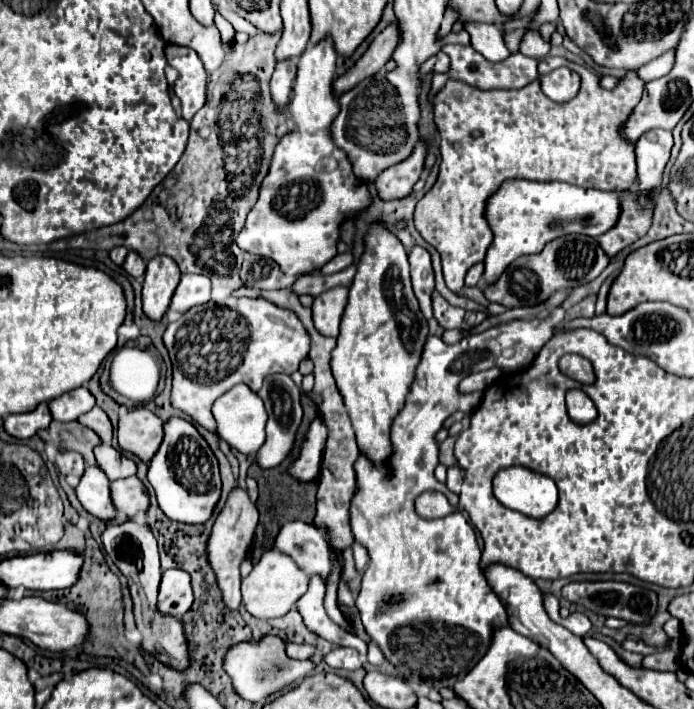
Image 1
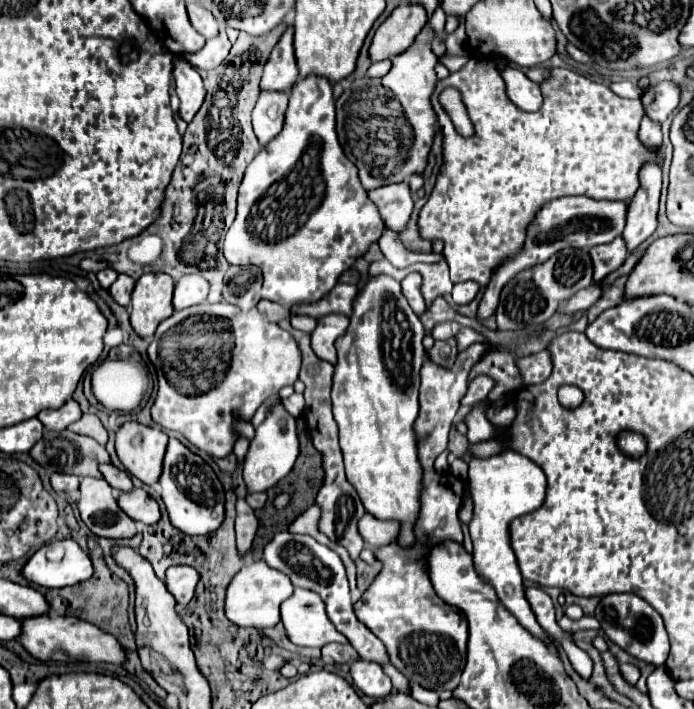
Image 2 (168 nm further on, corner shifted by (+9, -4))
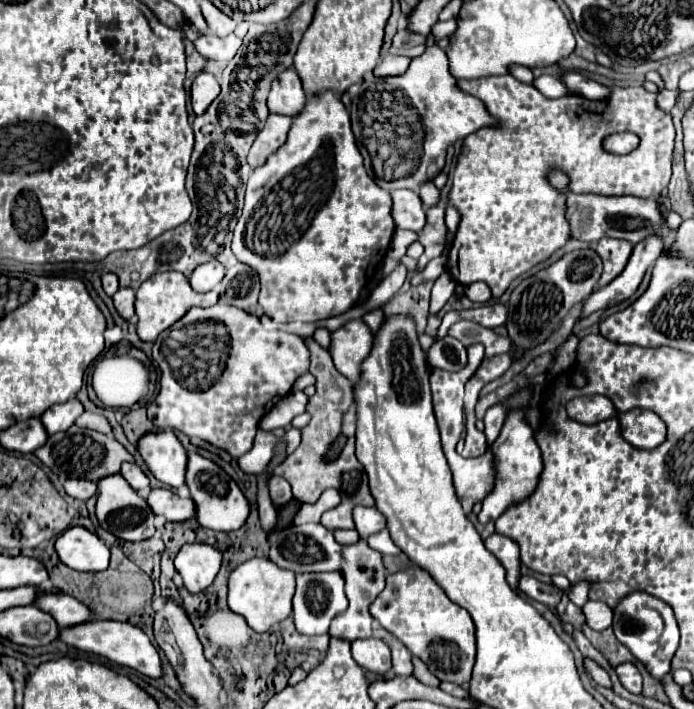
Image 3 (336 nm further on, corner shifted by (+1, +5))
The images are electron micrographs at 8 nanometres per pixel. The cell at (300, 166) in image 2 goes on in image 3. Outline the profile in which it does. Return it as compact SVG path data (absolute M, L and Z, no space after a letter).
M325 90L319 94L313 94L307 98L305 108L293 118L291 130L289 130L289 138L287 142L275 150L275 154L271 154L263 166L255 168L247 180L247 190L245 190L245 204L243 204L243 214L233 230L233 242L231 242L231 250L233 254L249 264L251 268L259 270L259 278L261 278L261 294L259 294L259 304L263 306L265 314L271 316L277 322L315 322L333 314L341 314L345 310L349 310L357 298L361 288L367 284L367 270L371 270L373 266L377 268L381 264L381 260L387 256L389 244L391 244L391 236L395 232L395 224L391 218L391 196L389 192L385 192L383 188L379 188L365 172L363 166L363 158L355 146L355 138L351 132L351 122L349 122L349 112L343 106L341 98L333 92L333 90Z

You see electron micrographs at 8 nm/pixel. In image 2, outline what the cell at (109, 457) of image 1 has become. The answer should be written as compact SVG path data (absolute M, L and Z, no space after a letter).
M101 465L101 473L103 473L103 479L115 489L115 491L131 491L133 489L133 483L131 483L131 477L127 471L121 471L117 469L115 465Z

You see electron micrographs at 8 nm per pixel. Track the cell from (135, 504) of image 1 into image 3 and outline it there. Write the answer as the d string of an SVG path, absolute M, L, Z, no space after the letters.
M153 488L147 496L147 504L153 510L153 514L165 516L169 522L187 520L195 512L191 498L181 498L169 488Z

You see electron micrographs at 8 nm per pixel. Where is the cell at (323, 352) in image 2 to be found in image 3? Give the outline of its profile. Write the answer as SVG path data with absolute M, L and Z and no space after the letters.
M349 320L331 332L329 354L337 370L351 382L357 382L359 378L359 362L369 354L371 340L373 334L363 320Z

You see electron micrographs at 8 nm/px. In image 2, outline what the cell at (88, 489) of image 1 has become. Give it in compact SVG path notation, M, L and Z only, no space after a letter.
M83 477L77 507L83 523L97 537L131 539L137 535L135 521L131 521L131 517L117 505L115 491L105 483L105 479Z

